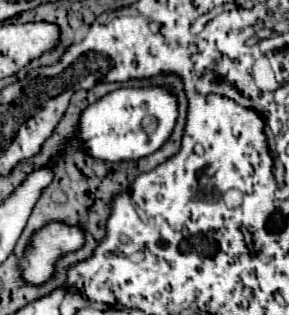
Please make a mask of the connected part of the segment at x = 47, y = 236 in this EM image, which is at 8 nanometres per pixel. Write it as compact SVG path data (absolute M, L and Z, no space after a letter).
M49 223L35 233L31 247L25 255L27 265L23 279L29 283L43 283L53 275L53 263L65 251L75 251L83 245L83 231L79 227L63 227L63 223Z

